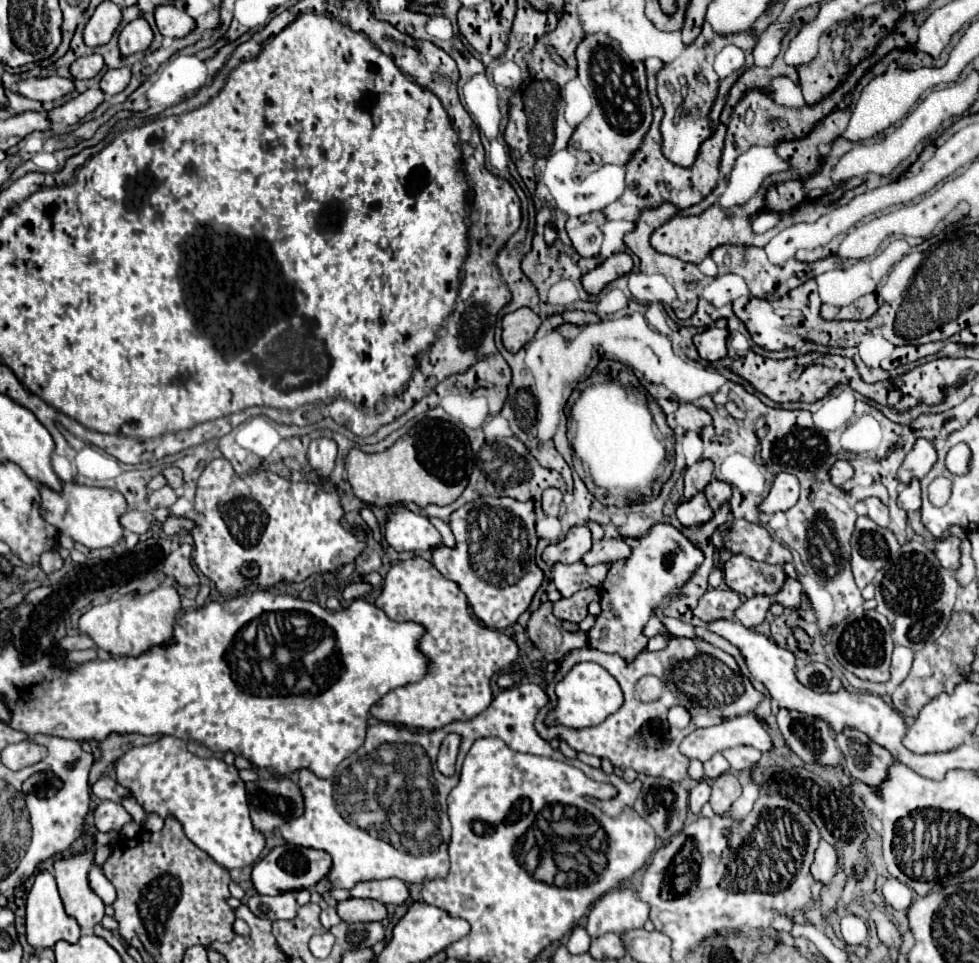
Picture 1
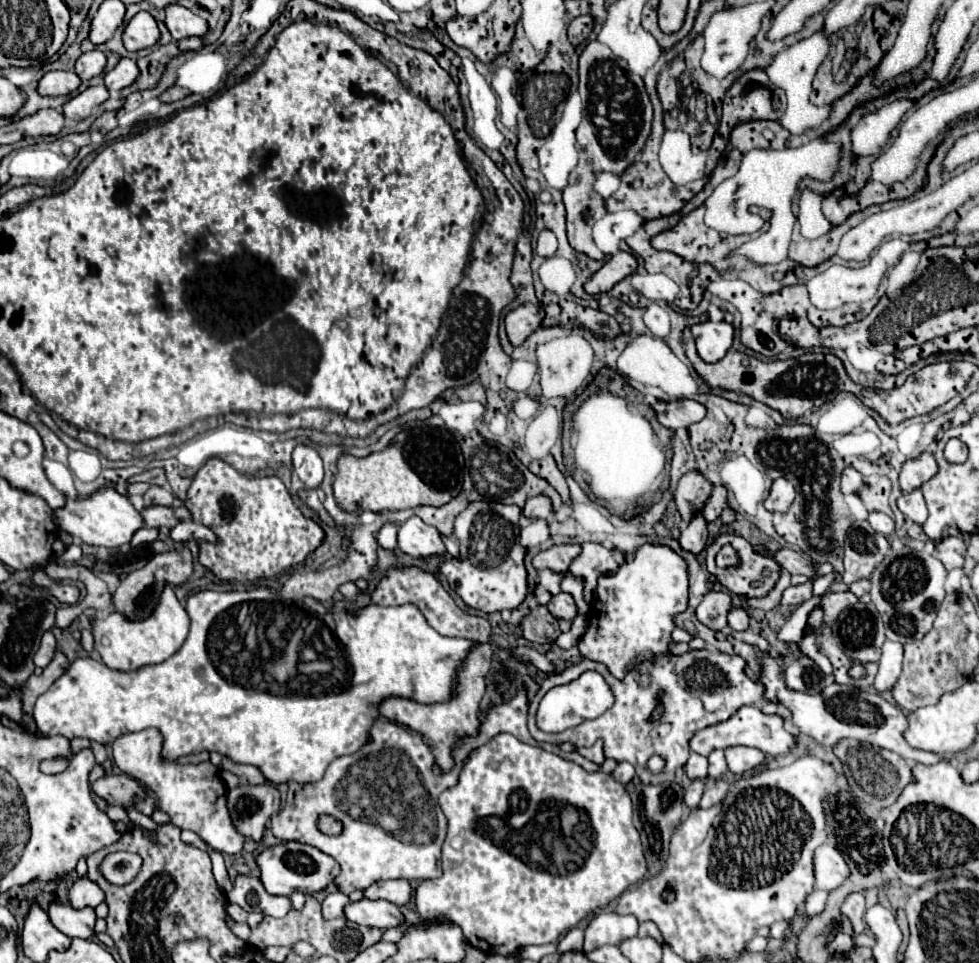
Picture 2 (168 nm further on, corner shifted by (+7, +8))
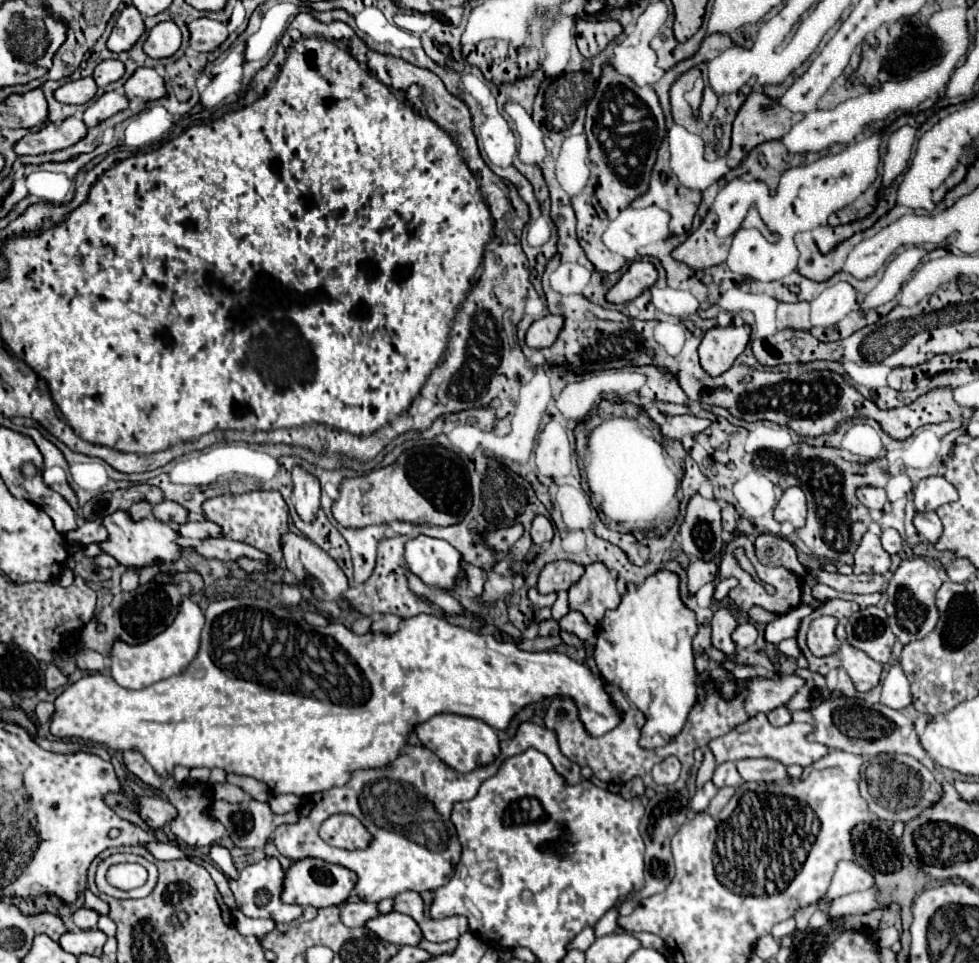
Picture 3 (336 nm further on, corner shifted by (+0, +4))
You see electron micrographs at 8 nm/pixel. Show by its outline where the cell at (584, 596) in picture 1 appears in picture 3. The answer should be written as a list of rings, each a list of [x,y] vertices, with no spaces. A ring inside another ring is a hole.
[[[570,611],[568,615],[564,615],[560,619],[560,627],[562,627],[562,631],[568,631],[568,633],[576,635],[578,639],[582,639],[588,645],[596,643],[596,627],[592,627],[584,619],[584,615],[580,615],[578,611]]]

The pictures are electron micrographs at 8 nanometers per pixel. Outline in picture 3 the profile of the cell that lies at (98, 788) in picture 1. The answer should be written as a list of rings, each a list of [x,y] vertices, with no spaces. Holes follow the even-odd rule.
[[[138,797],[138,813],[152,829],[162,829],[176,817],[176,807],[160,797]]]

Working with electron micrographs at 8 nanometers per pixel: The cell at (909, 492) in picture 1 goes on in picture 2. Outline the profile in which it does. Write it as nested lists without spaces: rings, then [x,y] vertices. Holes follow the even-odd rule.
[[[921,489],[911,491],[911,493],[903,493],[897,499],[897,507],[901,509],[903,515],[907,515],[909,519],[913,519],[919,525],[923,525],[923,521],[927,519],[927,507],[925,507],[925,499],[921,495]]]

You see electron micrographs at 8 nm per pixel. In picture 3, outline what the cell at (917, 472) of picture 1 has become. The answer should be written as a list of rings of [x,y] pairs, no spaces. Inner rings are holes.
[[[944,477],[922,479],[914,489],[914,507],[918,513],[936,511],[938,507],[958,499],[956,489]]]

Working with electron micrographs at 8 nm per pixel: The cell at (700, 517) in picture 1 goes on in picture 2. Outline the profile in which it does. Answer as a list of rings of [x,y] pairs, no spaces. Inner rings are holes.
[[[693,515],[693,523],[681,525],[679,543],[683,549],[699,555],[707,545],[707,523],[703,515]]]

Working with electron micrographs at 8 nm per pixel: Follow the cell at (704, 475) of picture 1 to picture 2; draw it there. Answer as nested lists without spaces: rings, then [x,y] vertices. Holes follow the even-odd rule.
[[[689,471],[679,479],[679,485],[673,493],[677,509],[683,517],[683,521],[689,521],[693,511],[701,511],[705,505],[705,499],[711,493],[711,483],[701,471]]]

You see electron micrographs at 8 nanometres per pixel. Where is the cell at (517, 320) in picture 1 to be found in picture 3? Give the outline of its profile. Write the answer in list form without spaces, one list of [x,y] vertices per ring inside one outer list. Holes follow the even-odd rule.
[[[546,315],[540,321],[534,321],[532,327],[526,333],[526,345],[532,349],[544,349],[552,347],[556,343],[556,335],[564,327],[564,317],[562,315]]]

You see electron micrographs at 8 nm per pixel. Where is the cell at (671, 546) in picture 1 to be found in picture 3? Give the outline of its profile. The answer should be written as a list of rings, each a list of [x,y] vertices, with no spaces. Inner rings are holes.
[[[658,571],[648,577],[636,589],[630,589],[618,609],[608,611],[602,625],[598,627],[598,641],[594,647],[596,665],[606,683],[620,687],[624,695],[634,703],[646,717],[646,725],[642,729],[640,747],[656,749],[668,745],[684,727],[688,713],[696,705],[698,687],[696,687],[696,669],[694,669],[694,653],[692,639],[696,637],[696,615],[684,607],[678,591],[678,577],[668,571]]]

